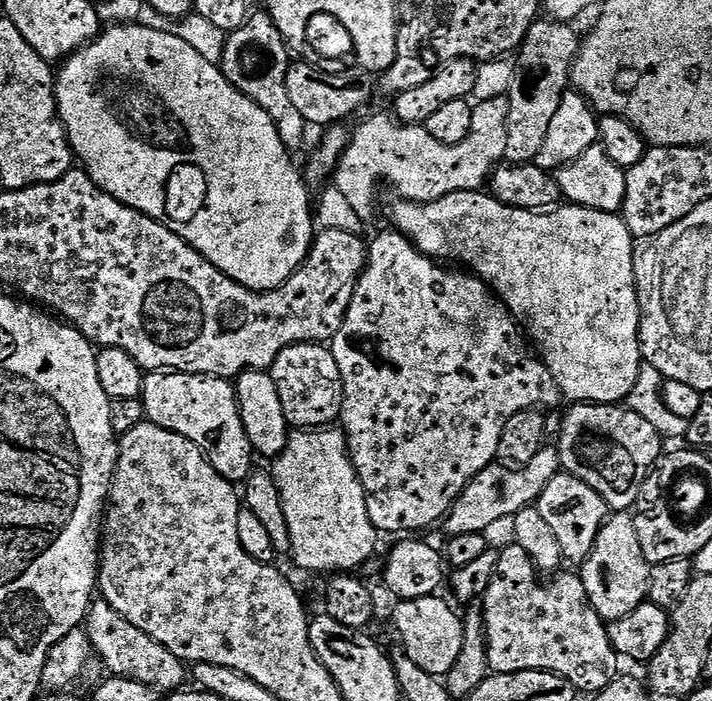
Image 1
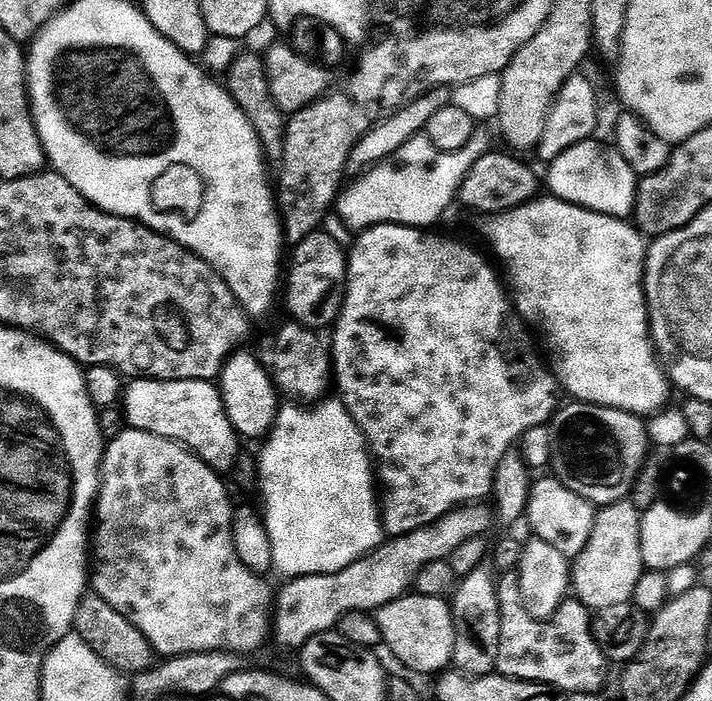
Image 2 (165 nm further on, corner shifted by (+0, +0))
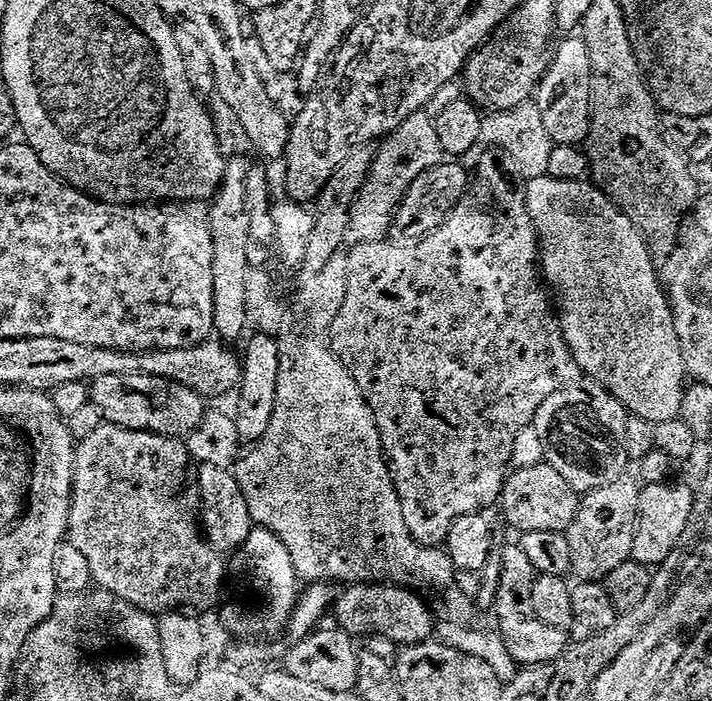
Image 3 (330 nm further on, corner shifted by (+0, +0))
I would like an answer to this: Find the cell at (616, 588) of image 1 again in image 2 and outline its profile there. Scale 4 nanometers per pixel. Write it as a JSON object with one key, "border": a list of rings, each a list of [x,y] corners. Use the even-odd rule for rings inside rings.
{"border":[[[628,498],[603,505],[597,511],[590,542],[586,542],[586,546],[570,564],[571,591],[575,599],[585,604],[588,609],[622,606],[631,601],[634,586],[646,570],[640,537],[641,515],[641,509],[634,507]]]}

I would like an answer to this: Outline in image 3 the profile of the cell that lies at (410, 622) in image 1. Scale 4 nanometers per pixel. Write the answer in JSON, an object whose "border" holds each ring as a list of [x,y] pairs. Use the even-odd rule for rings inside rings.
{"border":[[[357,582],[345,587],[334,605],[339,627],[353,638],[385,636],[399,646],[417,646],[433,639],[432,612],[413,589],[391,582]]]}

